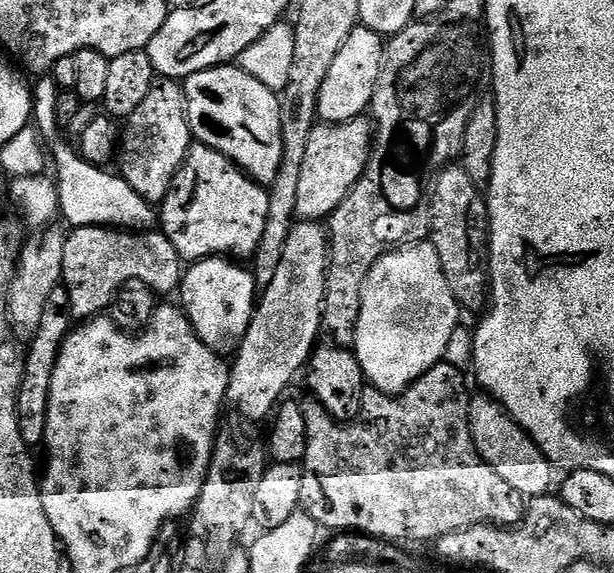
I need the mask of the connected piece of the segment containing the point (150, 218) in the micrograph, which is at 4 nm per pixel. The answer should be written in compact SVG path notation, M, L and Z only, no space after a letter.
M50 76L41 77L37 85L33 85L33 123L39 134L41 141L48 145L49 155L54 158L56 164L57 192L59 194L60 212L62 216L70 222L71 227L89 228L89 227L114 227L121 230L129 230L136 232L151 232L159 227L159 213L157 209L149 204L147 200L142 198L140 194L132 186L130 186L117 173L108 172L110 170L104 169L99 165L91 164L79 154L75 145L63 137L63 129L57 124L56 118L56 100L60 89L55 80Z

